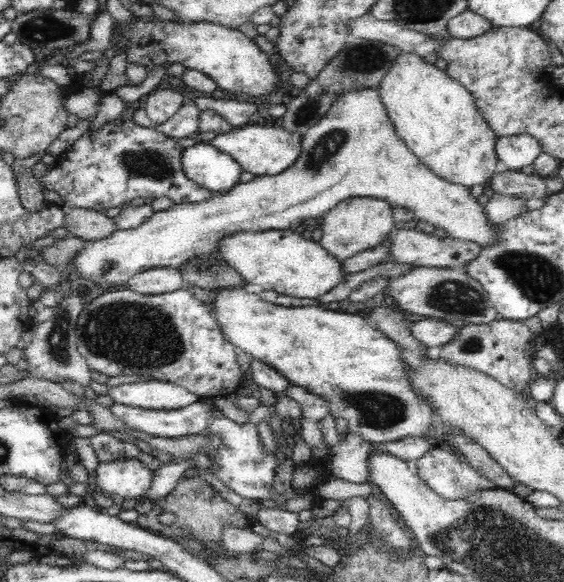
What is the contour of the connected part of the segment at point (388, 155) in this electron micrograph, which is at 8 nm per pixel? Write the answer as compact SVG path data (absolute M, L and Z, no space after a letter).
M365 88L365 90L351 90L351 92L345 92L341 96L337 96L337 100L331 104L329 112L327 115L317 122L314 126L309 128L309 131L305 133L302 140L302 152L300 153L300 158L297 160L293 167L290 167L287 171L281 172L274 176L256 176L251 182L237 184L237 187L233 188L229 193L213 195L213 198L209 200L203 200L201 202L195 203L185 203L185 204L173 204L171 208L167 210L162 210L153 213L153 216L141 224L137 228L132 228L129 230L115 230L111 236L97 240L94 242L91 248L89 246L84 246L83 250L79 252L79 255L74 259L72 266L69 268L69 273L73 270L77 271L78 278L85 278L91 281L95 281L97 284L105 289L112 288L122 288L123 285L137 273L144 272L145 270L151 270L153 268L173 268L178 269L181 265L185 264L187 260L195 258L195 256L200 256L205 253L213 253L218 250L221 242L237 234L237 231L244 232L265 232L269 230L287 230L291 229L295 225L299 225L299 222L307 220L307 218L319 218L320 216L325 216L331 208L335 208L337 205L342 204L344 201L349 201L350 199L357 199L361 197L368 197L378 200L385 200L389 202L392 206L400 206L408 208L414 212L414 216L419 221L425 221L426 223L431 223L436 228L443 228L447 232L448 237L452 239L457 239L460 241L470 241L477 243L481 249L489 249L491 246L497 246L497 236L499 236L499 225L495 223L489 223L489 218L487 213L485 213L485 207L479 204L478 198L474 198L471 195L470 188L465 188L461 184L454 184L453 182L448 182L444 178L437 176L437 173L433 173L427 166L424 166L413 152L408 150L408 147L399 139L393 123L389 119L389 115L385 111L385 107L382 106L382 100L380 99L380 94L378 94L378 89L376 88Z

